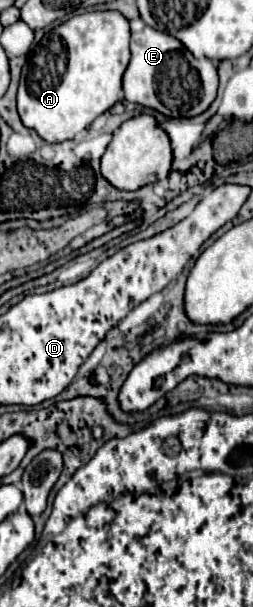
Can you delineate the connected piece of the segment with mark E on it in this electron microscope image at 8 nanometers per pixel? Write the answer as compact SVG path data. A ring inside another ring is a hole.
M133 20L130 21L131 25L131 40L130 40L130 64L124 72L122 78L122 88L124 88L124 96L128 102L140 104L144 108L152 108L168 118L194 118L202 112L206 112L210 108L210 104L216 98L216 90L218 90L218 68L208 60L208 58L194 58L188 48L180 42L174 40L174 36L166 34L166 32L158 32L150 26L142 25L142 32L134 34L133 36Z

